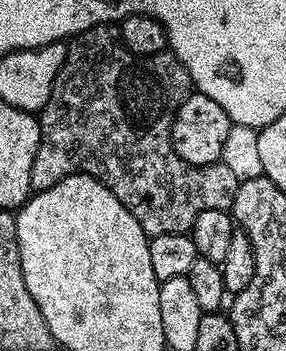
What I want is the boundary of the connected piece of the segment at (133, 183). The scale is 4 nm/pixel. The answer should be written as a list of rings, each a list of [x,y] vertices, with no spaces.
[[[99,24],[90,30],[80,32],[77,36],[71,37],[67,41],[68,53],[62,62],[62,70],[58,70],[58,78],[54,82],[54,90],[46,102],[46,106],[41,108],[38,113],[40,122],[40,145],[34,154],[34,166],[30,170],[30,182],[32,183],[32,192],[37,193],[42,190],[50,190],[54,182],[62,182],[62,178],[67,176],[92,176],[98,182],[102,182],[138,218],[142,230],[149,238],[158,234],[174,234],[175,232],[191,233],[194,218],[202,214],[202,210],[222,210],[228,212],[234,202],[236,185],[238,183],[236,176],[225,164],[219,162],[215,164],[187,164],[178,154],[172,145],[172,123],[176,117],[176,112],[180,109],[180,104],[193,91],[194,85],[186,66],[178,62],[178,58],[172,55],[171,51],[165,50],[154,54],[153,56],[138,57],[124,48],[124,43],[120,40],[120,33],[112,24]]]

